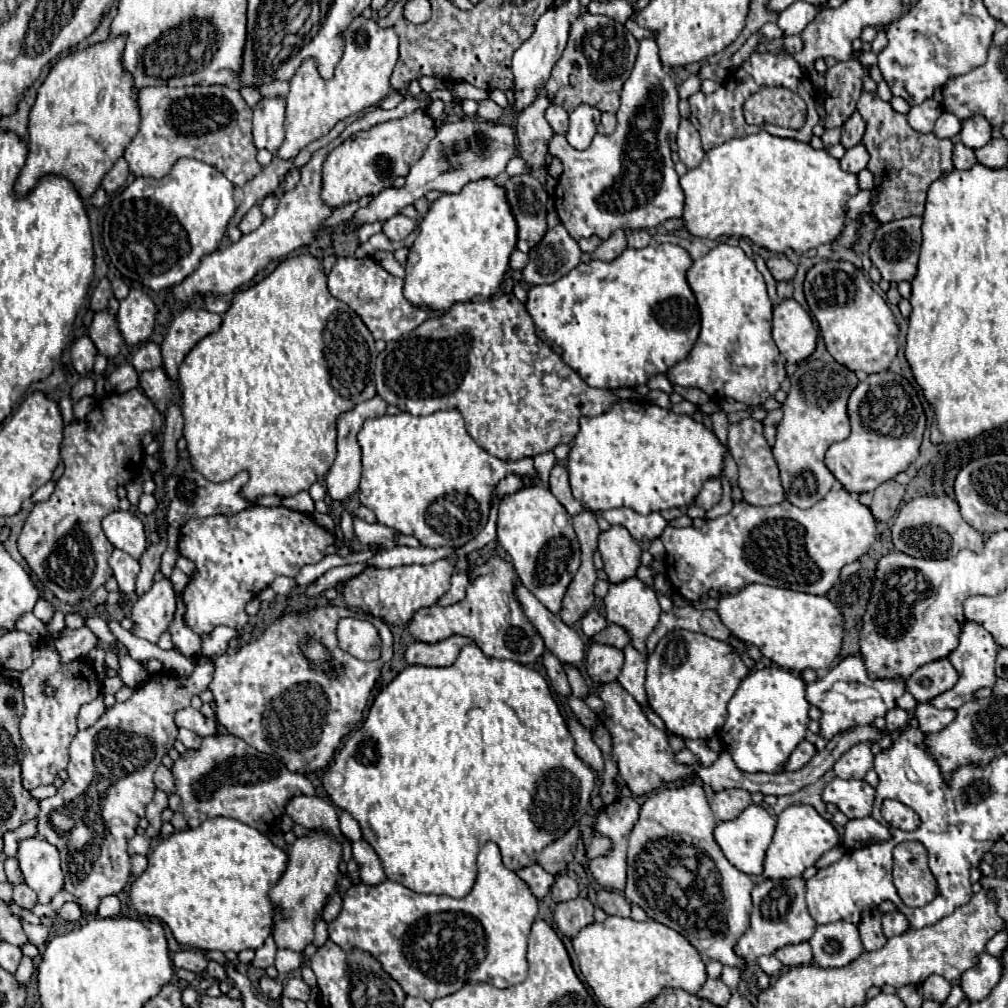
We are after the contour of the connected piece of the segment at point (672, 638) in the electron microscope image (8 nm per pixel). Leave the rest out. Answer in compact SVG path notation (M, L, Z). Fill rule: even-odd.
M673 629L647 657L645 689L651 709L665 721L669 731L687 739L707 739L723 727L727 703L747 675L749 667L729 643L703 633Z

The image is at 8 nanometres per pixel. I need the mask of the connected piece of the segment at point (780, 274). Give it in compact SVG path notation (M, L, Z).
M771 257L767 259L767 267L777 281L791 281L797 267L787 257Z

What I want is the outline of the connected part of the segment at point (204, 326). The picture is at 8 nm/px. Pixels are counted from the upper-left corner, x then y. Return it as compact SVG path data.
M185 309L169 327L165 341L161 343L163 349L163 367L171 379L177 379L179 365L183 363L185 355L193 349L193 345L203 339L205 335L217 331L221 327L221 315L211 313L207 309Z

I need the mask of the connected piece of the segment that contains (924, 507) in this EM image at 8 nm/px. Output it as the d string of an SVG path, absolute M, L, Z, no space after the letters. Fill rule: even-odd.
M917 497L905 503L899 509L899 515L893 525L893 545L911 557L921 559L947 559L955 557L961 549L971 549L975 553L983 551L983 537L979 531L975 531L959 513L959 505L947 497Z

